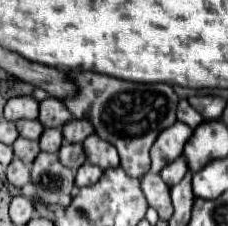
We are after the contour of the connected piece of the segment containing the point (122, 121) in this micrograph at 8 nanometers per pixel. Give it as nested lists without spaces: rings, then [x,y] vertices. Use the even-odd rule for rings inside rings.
[[[68,72],[70,78],[78,84],[80,94],[76,98],[64,100],[74,118],[88,118],[96,134],[116,146],[120,154],[120,166],[128,176],[140,178],[150,170],[150,146],[160,134],[160,130],[176,122],[176,106],[180,98],[170,84],[138,84],[126,82],[112,76],[96,72]]]

